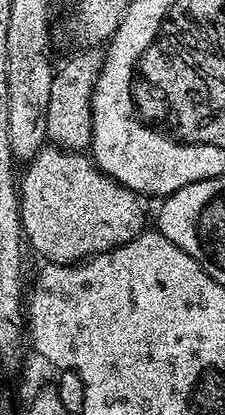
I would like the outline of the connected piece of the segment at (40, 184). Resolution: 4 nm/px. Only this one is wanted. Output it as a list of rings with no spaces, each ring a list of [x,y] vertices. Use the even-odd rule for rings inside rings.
[[[47,145],[31,158],[25,171],[27,176],[24,179],[22,176],[19,187],[19,212],[23,221],[23,233],[30,250],[32,247],[37,254],[44,255],[47,263],[82,263],[92,255],[112,251],[115,247],[124,247],[126,243],[142,235],[148,226],[147,211],[143,208],[144,200],[125,185],[109,178],[104,171],[100,171],[90,154]]]

